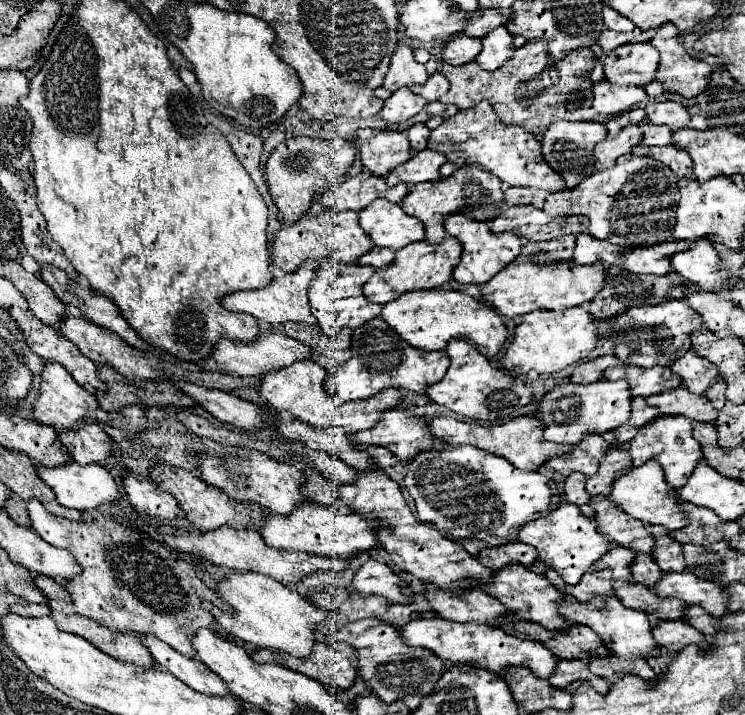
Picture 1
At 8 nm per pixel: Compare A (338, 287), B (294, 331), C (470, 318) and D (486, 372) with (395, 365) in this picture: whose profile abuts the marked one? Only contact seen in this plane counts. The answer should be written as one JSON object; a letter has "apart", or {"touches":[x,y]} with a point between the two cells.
{"A":{"touches":[366,321]},"B":{"touches":[350,351]},"C":{"touches":[406,340]},"D":{"touches":[445,374]}}

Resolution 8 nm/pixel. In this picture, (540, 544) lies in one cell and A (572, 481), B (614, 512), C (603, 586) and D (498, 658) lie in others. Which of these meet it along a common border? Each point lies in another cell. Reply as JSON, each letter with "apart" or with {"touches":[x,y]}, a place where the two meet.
{"A":{"touches":[571,503]},"B":{"touches":[601,532]},"C":{"touches":[583,576]},"D":"apart"}

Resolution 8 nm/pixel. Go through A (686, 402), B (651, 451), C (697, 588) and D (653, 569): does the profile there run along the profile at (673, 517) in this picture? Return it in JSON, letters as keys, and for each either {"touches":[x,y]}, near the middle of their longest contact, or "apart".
{"A":"apart","B":{"touches":[663,471]},"C":"apart","D":"apart"}

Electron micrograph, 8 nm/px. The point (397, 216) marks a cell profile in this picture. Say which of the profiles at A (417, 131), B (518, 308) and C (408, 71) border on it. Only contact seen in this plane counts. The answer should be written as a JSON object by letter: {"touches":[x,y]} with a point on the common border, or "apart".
{"A":"apart","B":"apart","C":"apart"}

